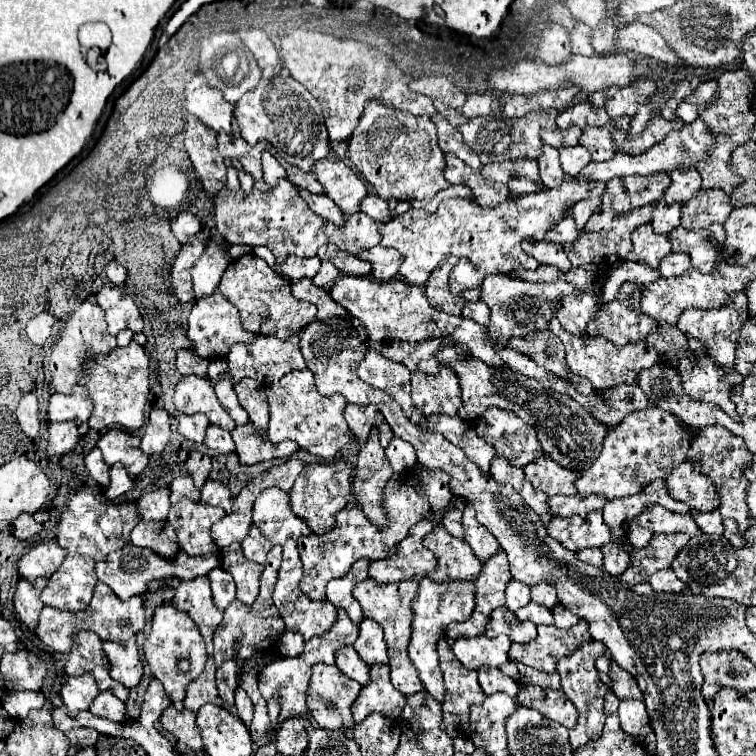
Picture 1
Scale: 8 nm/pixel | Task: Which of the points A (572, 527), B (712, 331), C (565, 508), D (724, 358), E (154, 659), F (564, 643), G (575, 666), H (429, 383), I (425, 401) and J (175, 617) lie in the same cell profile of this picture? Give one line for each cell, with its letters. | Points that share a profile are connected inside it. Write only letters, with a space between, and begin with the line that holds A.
A
B D
C
E J
F
G
H I

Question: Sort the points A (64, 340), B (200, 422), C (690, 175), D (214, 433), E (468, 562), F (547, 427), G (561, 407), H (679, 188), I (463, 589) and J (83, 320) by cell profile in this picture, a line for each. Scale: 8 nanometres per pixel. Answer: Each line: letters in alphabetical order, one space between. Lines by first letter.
A J
B
C H
D
E
F G
I

